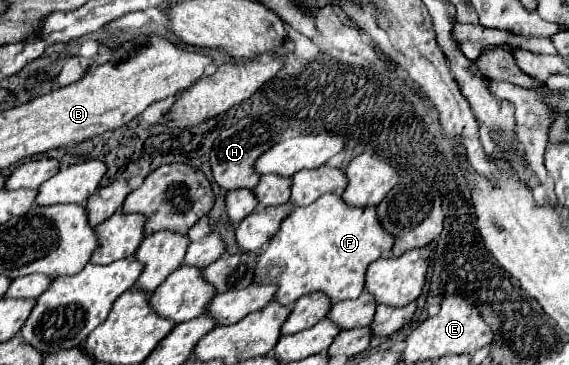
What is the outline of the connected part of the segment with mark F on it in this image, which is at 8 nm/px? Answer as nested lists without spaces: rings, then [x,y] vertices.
[[[325,194],[317,202],[295,208],[289,218],[281,222],[281,230],[273,236],[269,248],[259,256],[257,270],[255,270],[255,284],[277,284],[279,290],[275,294],[275,300],[279,304],[293,304],[301,296],[309,292],[325,292],[333,302],[345,300],[345,298],[359,298],[359,294],[365,288],[365,272],[371,262],[381,258],[385,252],[391,252],[395,238],[379,226],[377,218],[377,208],[375,206],[365,206],[365,208],[355,208],[347,206],[341,196],[335,194]]]

